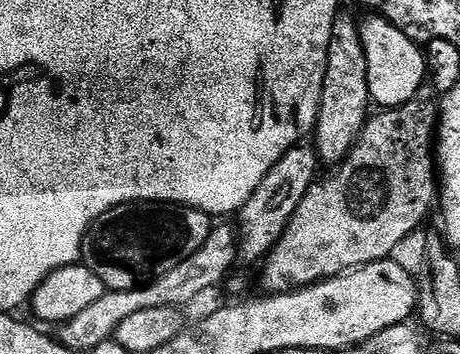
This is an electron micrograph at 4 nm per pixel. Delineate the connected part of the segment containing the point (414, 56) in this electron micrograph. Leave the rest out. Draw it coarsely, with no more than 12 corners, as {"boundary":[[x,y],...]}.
{"boundary":[[383,17],[360,24],[370,100],[418,98],[424,50]]}

